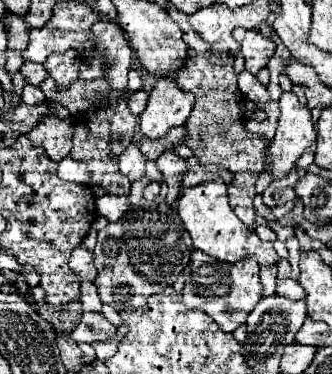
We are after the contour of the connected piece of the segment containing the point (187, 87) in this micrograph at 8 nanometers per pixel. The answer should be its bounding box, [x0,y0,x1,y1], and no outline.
[176,55,268,227]

